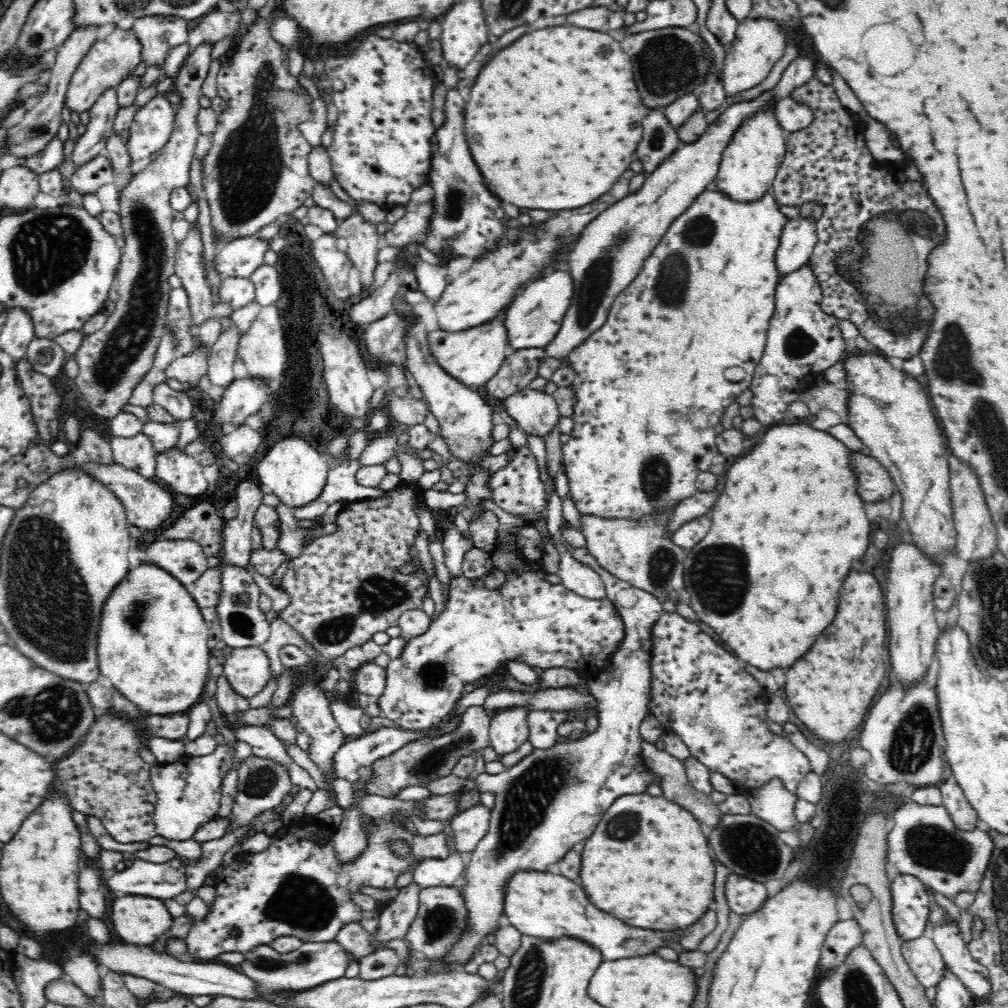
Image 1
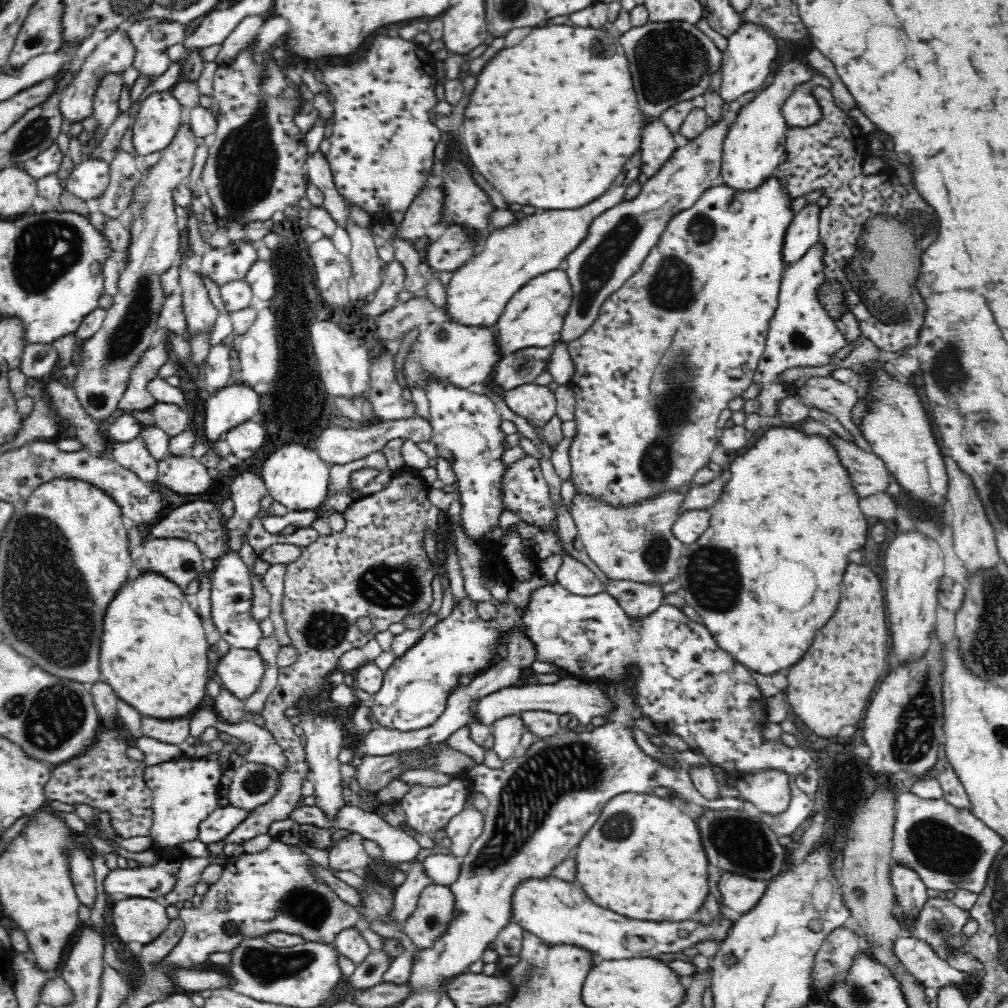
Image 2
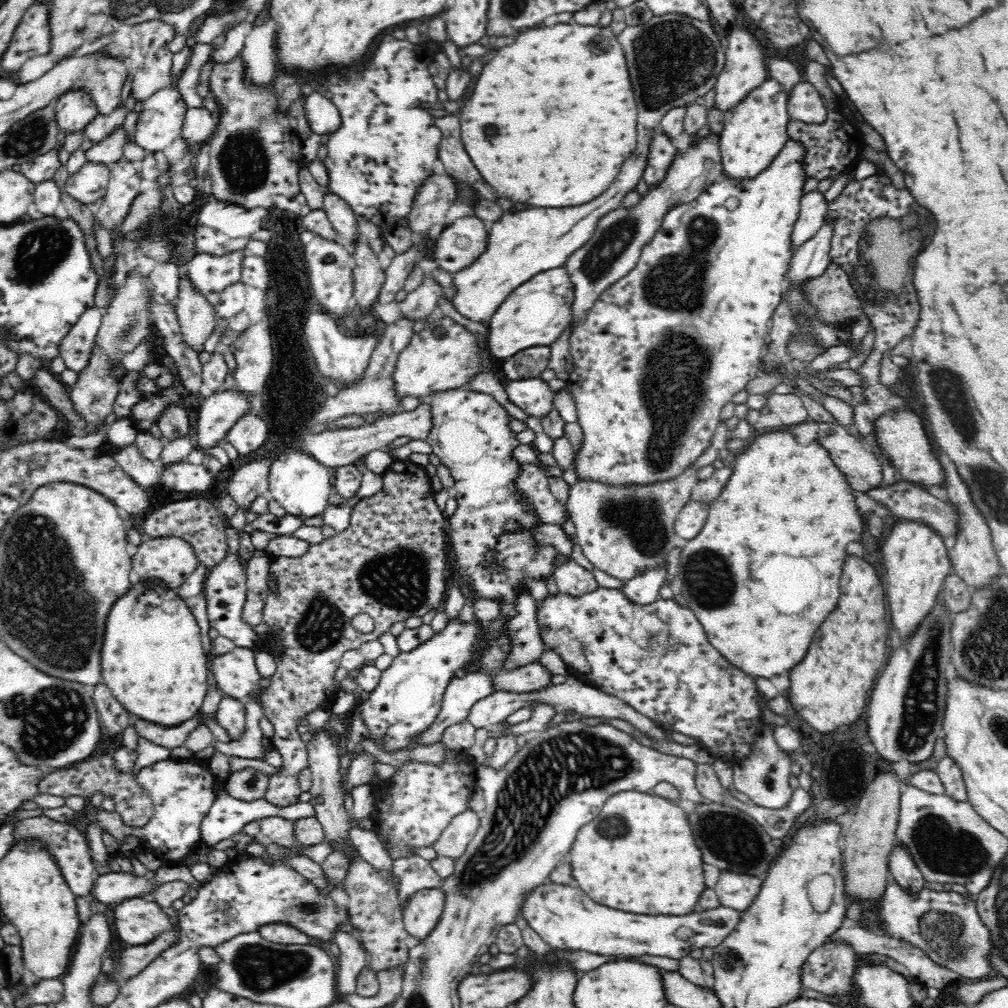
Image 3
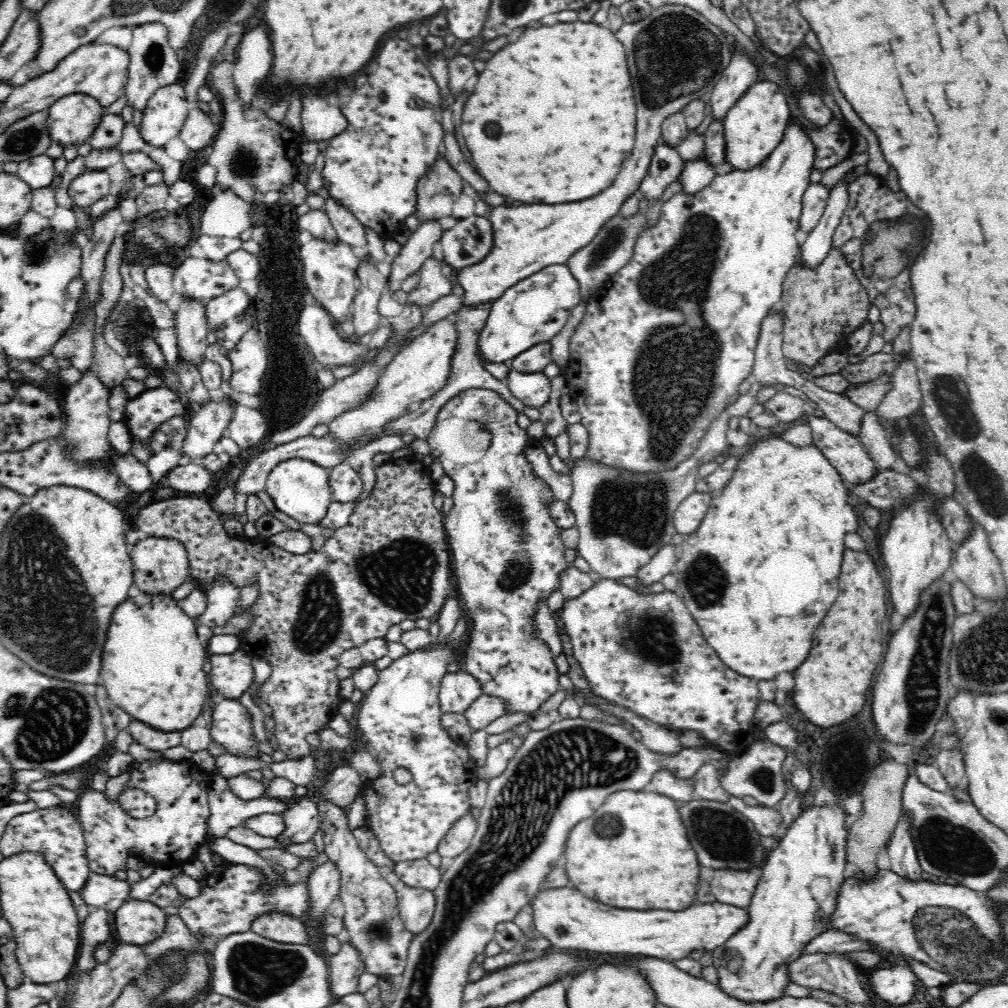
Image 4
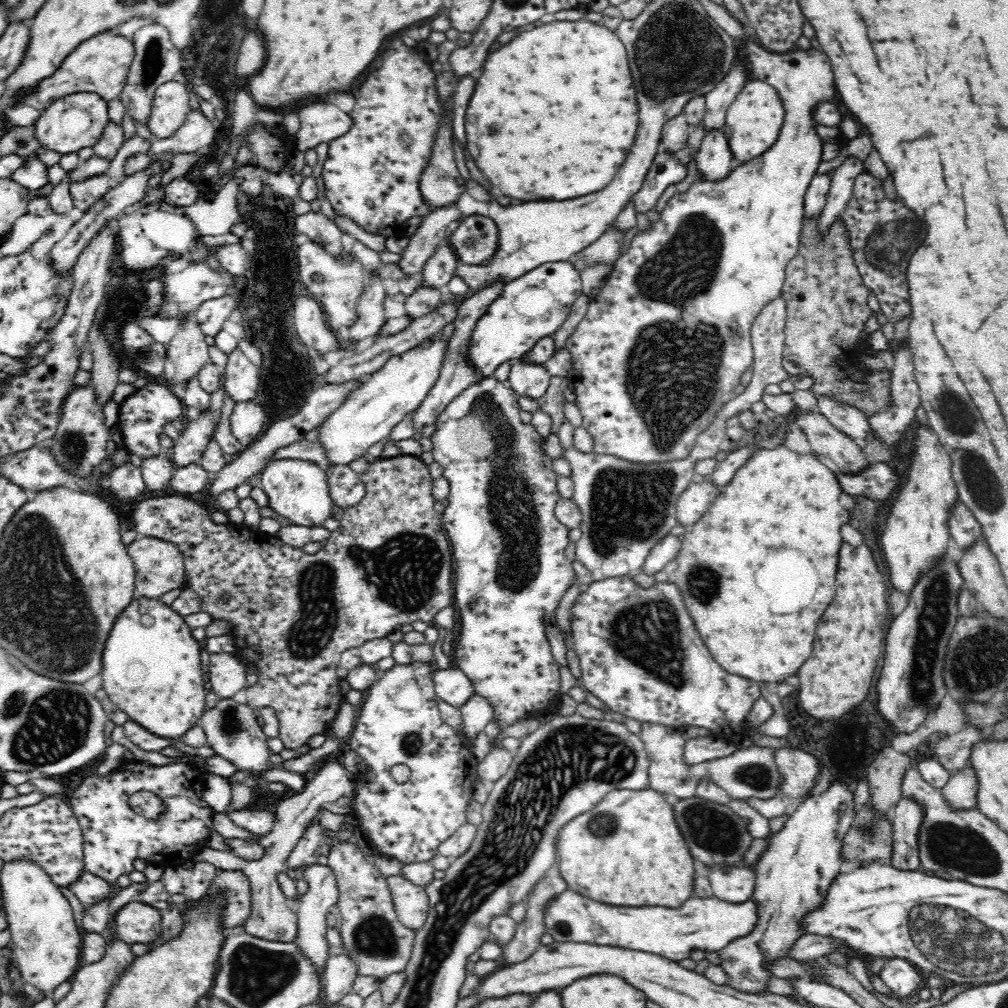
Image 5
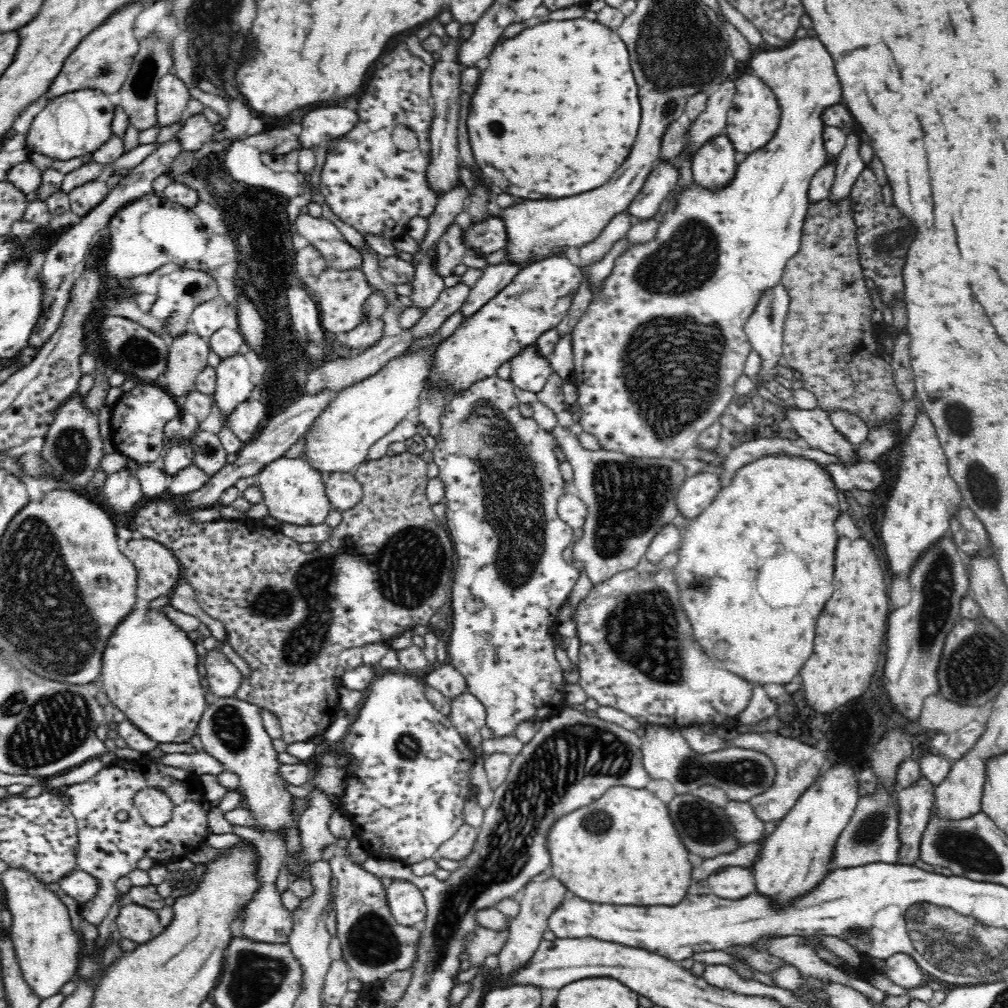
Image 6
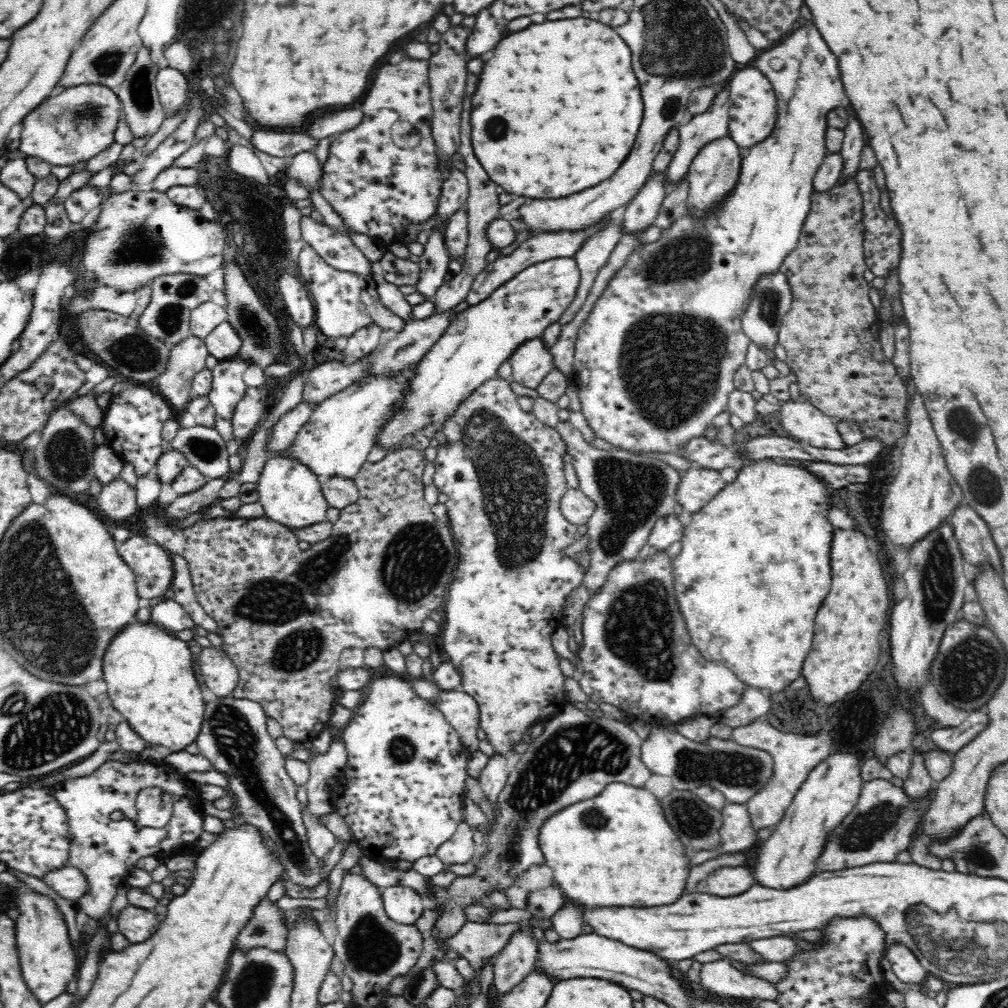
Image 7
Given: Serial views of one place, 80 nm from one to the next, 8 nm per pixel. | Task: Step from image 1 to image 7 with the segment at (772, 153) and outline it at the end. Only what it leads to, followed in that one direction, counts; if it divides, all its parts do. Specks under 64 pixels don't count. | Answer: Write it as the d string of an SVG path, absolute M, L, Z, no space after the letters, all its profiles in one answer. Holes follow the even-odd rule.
M751 64L733 74L728 81L731 107L727 136L738 145L738 148L752 148L766 140L774 130L777 119L776 95L766 76Z

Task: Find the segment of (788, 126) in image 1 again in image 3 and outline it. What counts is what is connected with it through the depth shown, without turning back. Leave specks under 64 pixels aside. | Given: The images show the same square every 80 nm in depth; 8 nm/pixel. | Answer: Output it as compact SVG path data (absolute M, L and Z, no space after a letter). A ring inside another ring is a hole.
M800 81L792 87L786 112L790 115L790 120L800 120L806 124L822 124L826 120L822 96L808 81Z

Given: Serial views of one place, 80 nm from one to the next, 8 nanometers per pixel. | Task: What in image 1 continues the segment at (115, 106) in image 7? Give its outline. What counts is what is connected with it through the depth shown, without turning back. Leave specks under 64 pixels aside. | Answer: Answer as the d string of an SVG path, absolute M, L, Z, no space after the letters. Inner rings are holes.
M116 26L113 32L97 42L88 50L72 75L65 102L70 110L84 112L91 110L94 103L106 90L116 88L125 78L132 75L142 61L142 45L132 28L122 29Z

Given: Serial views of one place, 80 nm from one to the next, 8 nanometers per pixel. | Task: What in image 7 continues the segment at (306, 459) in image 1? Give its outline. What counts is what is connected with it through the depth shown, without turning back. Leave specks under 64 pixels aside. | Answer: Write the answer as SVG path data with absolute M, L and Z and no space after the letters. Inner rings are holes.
M269 458L257 482L259 501L266 512L265 517L292 530L326 522L329 504L321 487L322 480L298 460Z

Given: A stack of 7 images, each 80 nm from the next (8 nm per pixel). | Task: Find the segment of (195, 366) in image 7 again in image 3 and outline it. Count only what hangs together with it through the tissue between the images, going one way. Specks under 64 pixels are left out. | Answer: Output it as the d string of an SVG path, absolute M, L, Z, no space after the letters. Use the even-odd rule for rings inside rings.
M186 273L180 277L179 293L174 301L183 339L196 352L204 351L204 342L215 328L215 307L196 290Z

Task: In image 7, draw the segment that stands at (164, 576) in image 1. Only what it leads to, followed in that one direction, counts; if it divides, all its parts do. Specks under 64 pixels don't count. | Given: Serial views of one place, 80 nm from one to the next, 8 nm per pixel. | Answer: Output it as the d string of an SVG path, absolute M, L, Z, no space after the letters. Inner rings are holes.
M151 617L147 622L134 620L130 624L126 624L114 638L104 654L104 666L103 666L103 680L107 686L107 694L109 699L114 705L114 708L125 718L126 721L130 723L130 726L149 744L155 744L160 747L164 747L166 752L180 752L184 751L185 748L197 739L198 732L200 732L200 726L202 726L204 711L206 706L206 701L204 701L204 696L202 695L202 688L198 678L196 677L196 670L193 665L192 651L188 643L176 635L170 633L172 630L157 624Z

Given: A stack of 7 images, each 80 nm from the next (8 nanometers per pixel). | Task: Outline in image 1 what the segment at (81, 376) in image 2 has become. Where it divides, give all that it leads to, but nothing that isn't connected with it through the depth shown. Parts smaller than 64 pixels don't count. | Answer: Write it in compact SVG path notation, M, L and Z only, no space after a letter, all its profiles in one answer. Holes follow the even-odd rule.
M205 43L191 49L191 53L184 60L172 82L171 91L179 95L179 103L174 107L174 128L168 142L162 146L157 158L152 160L142 171L132 174L126 182L127 186L120 192L119 215L122 223L122 251L121 265L115 276L114 289L119 294L114 313L107 316L104 326L86 335L82 346L78 348L75 359L79 373L74 378L74 384L82 399L86 400L88 408L101 417L110 420L117 416L123 407L130 404L132 392L140 381L144 380L147 372L152 368L154 355L159 347L162 335L168 330L167 314L172 285L169 278L175 273L176 252L178 241L172 233L174 210L170 207L172 190L189 184L190 163L196 150L196 139L200 136L197 114L201 108L199 100L203 94L202 85L207 77L211 62L214 43Z

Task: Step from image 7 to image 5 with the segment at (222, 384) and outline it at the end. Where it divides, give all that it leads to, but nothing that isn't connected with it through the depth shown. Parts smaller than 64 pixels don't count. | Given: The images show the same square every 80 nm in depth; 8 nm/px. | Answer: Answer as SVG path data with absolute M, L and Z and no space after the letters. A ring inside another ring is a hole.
M236 347L228 355L228 363L223 369L224 387L235 401L249 401L256 397L260 386L261 365L255 365Z

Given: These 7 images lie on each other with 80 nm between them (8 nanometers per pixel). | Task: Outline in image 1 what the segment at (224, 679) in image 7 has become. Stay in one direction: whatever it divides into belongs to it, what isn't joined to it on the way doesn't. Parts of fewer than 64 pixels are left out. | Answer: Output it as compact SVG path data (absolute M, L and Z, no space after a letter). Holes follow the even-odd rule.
M260 647L235 648L223 666L223 674L229 684L248 700L262 692L268 682L276 678L272 676L267 653Z

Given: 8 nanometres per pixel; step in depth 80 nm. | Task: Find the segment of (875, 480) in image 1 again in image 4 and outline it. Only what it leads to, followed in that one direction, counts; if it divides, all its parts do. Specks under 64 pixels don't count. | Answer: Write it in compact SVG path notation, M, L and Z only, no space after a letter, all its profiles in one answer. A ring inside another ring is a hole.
M809 414L808 424L812 428L813 444L832 462L848 484L858 486L877 475L878 468L858 437L838 428L826 417Z

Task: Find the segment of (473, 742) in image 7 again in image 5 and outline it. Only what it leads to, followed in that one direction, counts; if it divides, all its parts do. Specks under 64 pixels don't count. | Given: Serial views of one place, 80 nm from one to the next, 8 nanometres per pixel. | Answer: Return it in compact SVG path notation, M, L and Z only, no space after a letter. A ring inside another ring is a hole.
M474 695L459 708L463 718L463 737L474 738L478 732L493 720L494 708L492 703L483 696Z

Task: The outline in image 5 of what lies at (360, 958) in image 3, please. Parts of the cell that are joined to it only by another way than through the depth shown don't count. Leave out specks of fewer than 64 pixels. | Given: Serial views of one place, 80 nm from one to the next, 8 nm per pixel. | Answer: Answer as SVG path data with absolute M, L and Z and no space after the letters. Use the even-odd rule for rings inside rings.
M347 952L329 955L321 974L326 1004L334 1006L354 992L352 985L358 975L356 961Z

